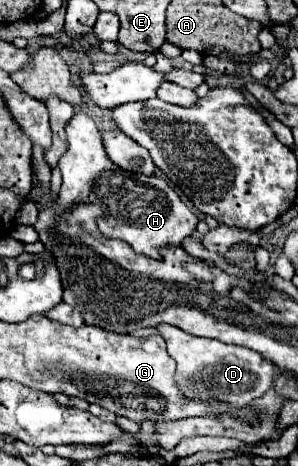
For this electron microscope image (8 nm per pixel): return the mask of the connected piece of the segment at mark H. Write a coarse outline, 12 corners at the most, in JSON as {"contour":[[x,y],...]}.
{"contour":[[90,116],[66,124],[58,204],[98,204],[102,236],[158,260],[196,230],[164,178],[110,162]]}

